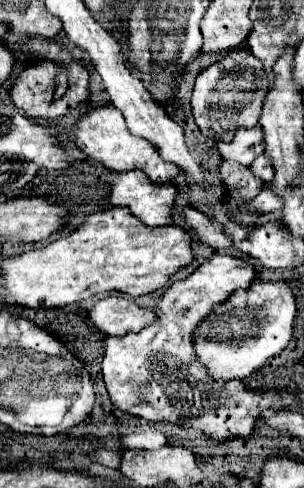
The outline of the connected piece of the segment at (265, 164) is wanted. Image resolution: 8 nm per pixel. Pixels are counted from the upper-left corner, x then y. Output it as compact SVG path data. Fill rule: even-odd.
M261 155L261 157L257 157L255 161L253 161L253 173L257 175L257 177L261 177L265 183L271 183L273 181L273 163L271 163L271 159L265 155Z

